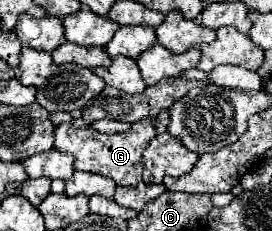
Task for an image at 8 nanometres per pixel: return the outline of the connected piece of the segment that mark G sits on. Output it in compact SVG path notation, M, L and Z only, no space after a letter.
M141 119L131 125L129 131L117 133L117 135L105 135L95 131L93 127L79 127L75 129L71 123L61 123L55 127L55 145L53 149L61 153L71 153L77 159L79 171L99 173L103 177L113 179L117 185L137 185L143 175L143 163L141 155L149 141L157 135L155 131L155 119Z

